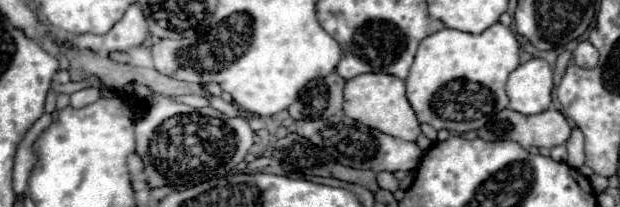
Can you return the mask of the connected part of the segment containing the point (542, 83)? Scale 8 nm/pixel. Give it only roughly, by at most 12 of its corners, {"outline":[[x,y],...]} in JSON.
{"outline":[[532,58],[508,76],[508,106],[540,114],[552,102],[550,64]]}

